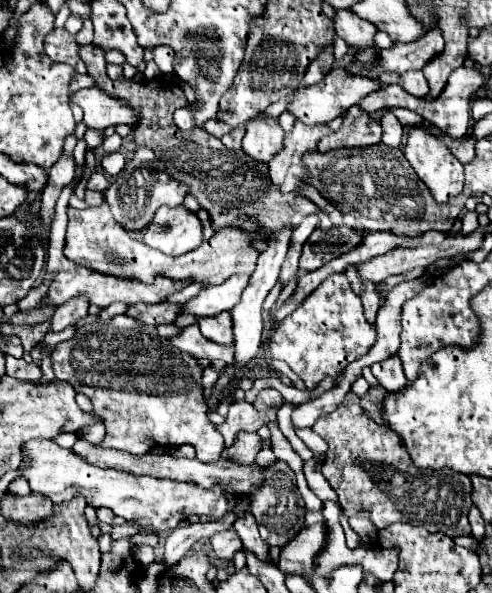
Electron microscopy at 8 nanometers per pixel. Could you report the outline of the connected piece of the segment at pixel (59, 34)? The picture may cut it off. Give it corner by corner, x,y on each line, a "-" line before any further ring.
55,28
47,38
45,38
45,54
49,58
59,58
65,64
73,66
79,74
85,74
85,64
79,58
79,44
75,38
65,30
65,28

